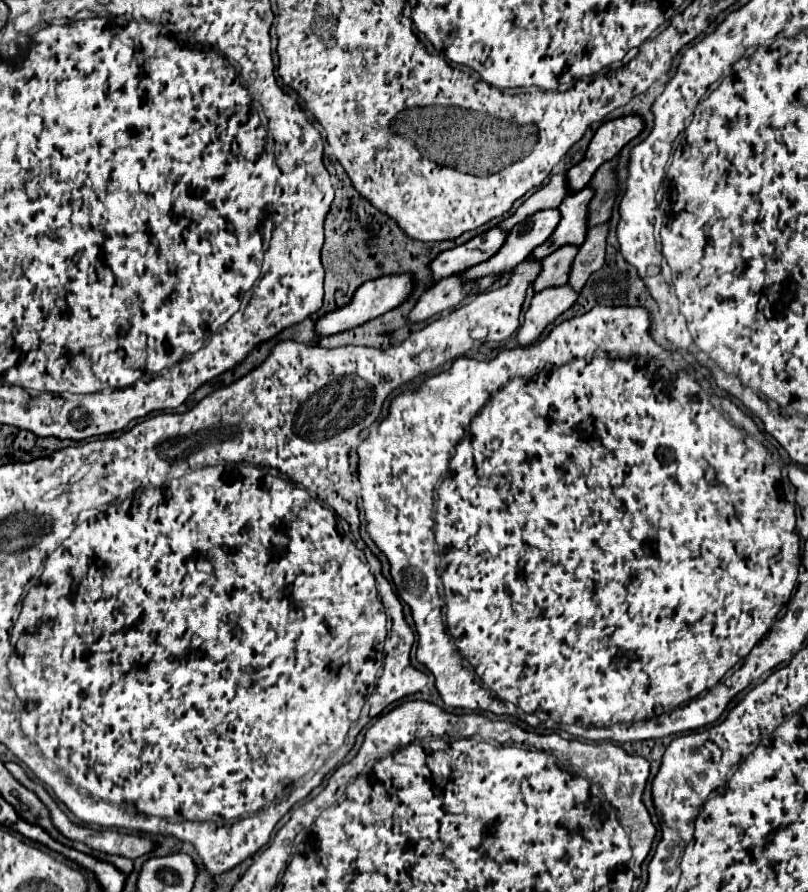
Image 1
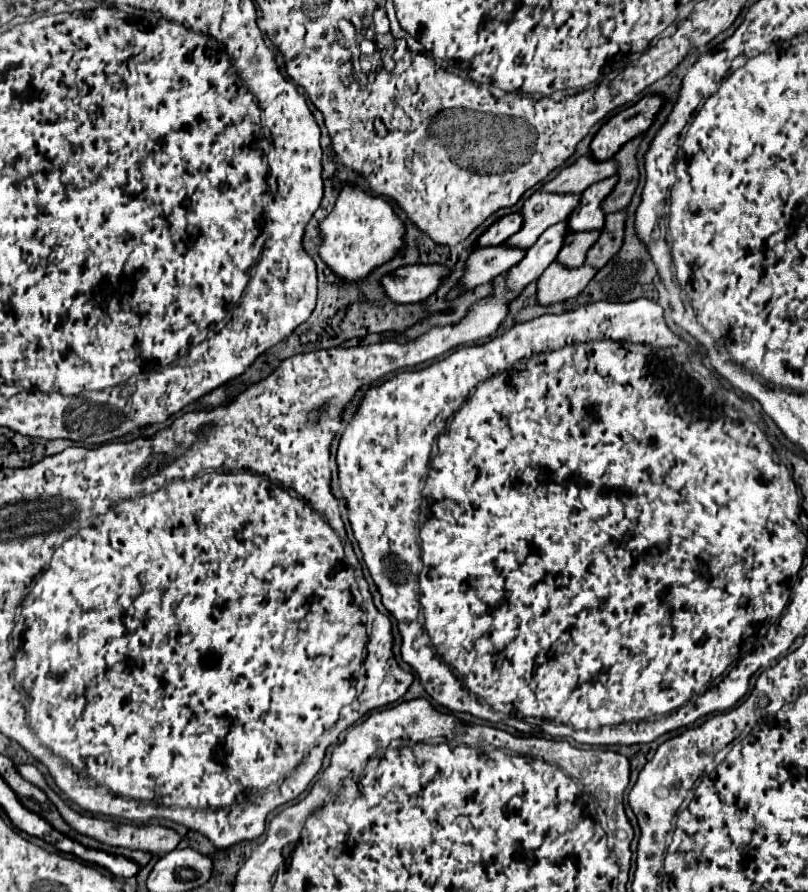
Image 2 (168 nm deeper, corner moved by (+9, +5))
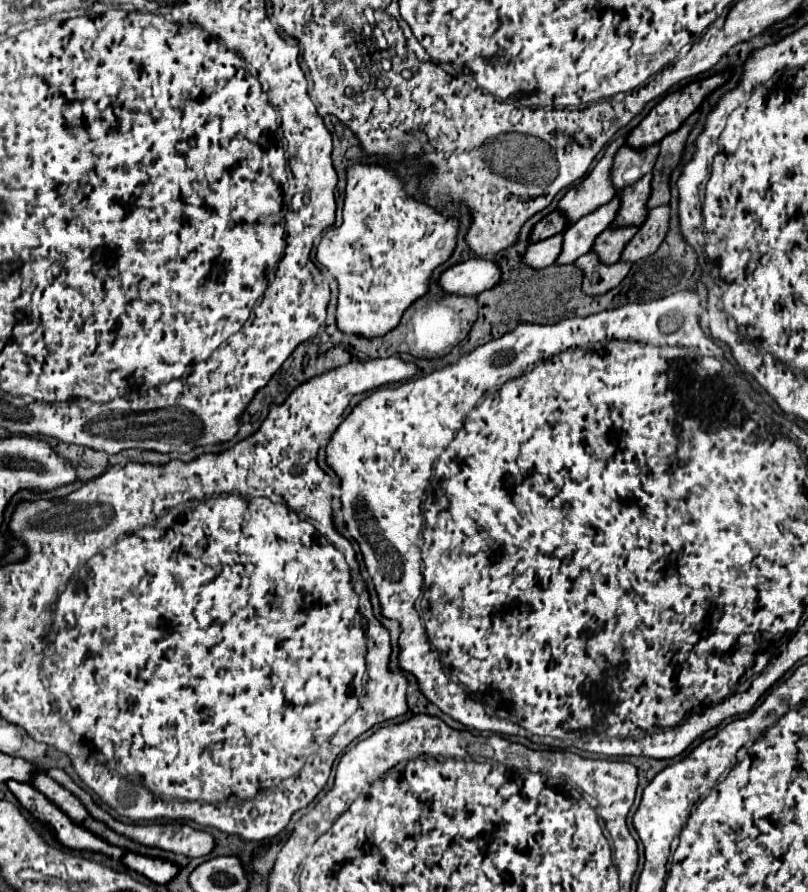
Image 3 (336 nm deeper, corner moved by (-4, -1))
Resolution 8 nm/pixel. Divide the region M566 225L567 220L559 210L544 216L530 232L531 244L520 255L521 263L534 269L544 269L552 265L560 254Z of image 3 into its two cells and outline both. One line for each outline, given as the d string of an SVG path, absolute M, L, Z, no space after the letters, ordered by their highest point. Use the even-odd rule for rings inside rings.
M559 210L550 212L547 216L544 216L538 224L532 228L530 232L530 242L538 242L545 238L551 238L556 234L561 234L565 231L567 220L564 219L564 215L560 214Z
M563 233L531 243L526 247L525 252L520 255L521 263L534 269L547 268L559 256L562 242Z

